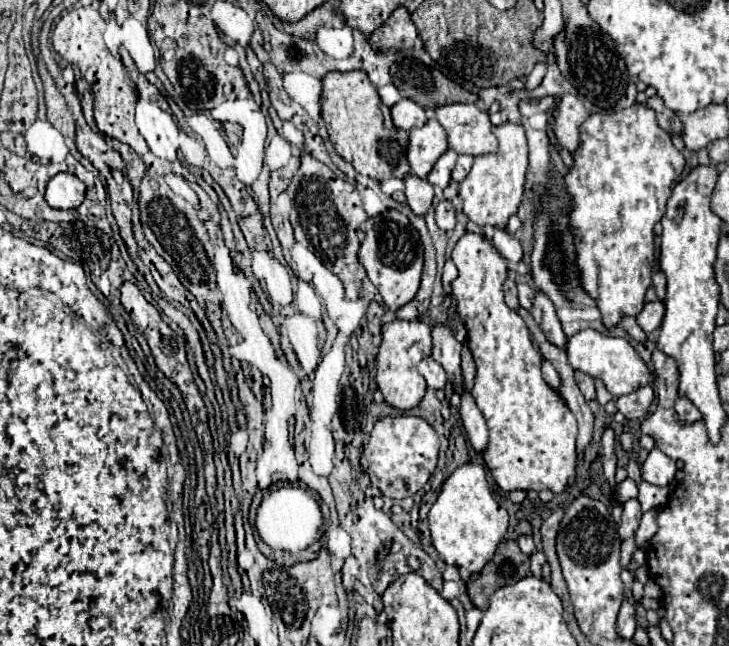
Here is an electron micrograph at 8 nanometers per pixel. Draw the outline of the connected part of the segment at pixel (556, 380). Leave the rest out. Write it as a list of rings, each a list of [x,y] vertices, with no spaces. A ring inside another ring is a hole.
[[[544,361],[544,363],[542,363],[542,375],[544,375],[544,379],[546,379],[546,383],[548,383],[550,387],[558,389],[558,385],[560,385],[560,377],[558,377],[556,369],[554,369],[548,361]]]

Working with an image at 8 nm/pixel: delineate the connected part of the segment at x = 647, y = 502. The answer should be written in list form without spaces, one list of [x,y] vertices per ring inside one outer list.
[[[642,481],[642,489],[638,493],[638,501],[640,501],[642,511],[648,511],[648,509],[652,509],[656,505],[666,505],[668,495],[670,495],[670,487],[658,487],[658,485]]]

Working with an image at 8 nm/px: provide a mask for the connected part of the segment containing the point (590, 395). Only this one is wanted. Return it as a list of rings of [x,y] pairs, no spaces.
[[[574,371],[576,373],[576,383],[584,395],[586,401],[592,401],[596,399],[596,389],[594,389],[594,379],[590,375],[584,375],[582,371]]]

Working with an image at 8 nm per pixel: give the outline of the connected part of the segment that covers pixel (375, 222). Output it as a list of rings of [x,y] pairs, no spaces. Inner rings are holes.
[[[386,209],[378,217],[370,217],[364,223],[362,231],[366,237],[360,243],[358,261],[364,265],[370,281],[378,287],[386,307],[396,311],[398,307],[412,301],[420,287],[420,275],[422,275],[422,265],[424,265],[420,235],[410,225],[406,215],[402,215],[396,209]]]

